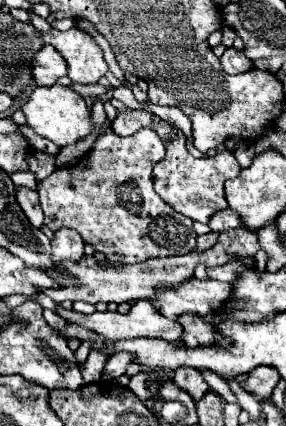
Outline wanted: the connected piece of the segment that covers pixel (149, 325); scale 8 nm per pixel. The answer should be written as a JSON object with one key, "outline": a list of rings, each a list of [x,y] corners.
{"outline":[[[138,300],[132,304],[130,312],[128,314],[120,314],[120,312],[94,312],[94,314],[80,314],[76,310],[68,310],[64,308],[62,304],[56,304],[56,310],[54,310],[60,318],[64,318],[66,322],[72,322],[72,324],[78,324],[78,326],[84,326],[88,330],[94,330],[98,332],[100,336],[104,336],[106,340],[120,340],[120,338],[162,338],[166,342],[176,342],[180,340],[182,336],[182,328],[178,322],[174,320],[168,320],[164,318],[150,300]]]}

